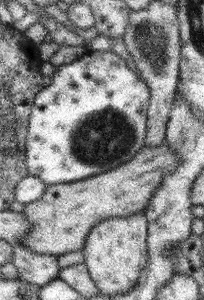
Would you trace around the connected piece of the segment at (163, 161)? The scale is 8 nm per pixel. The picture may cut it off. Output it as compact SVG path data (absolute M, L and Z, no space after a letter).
M164 140L158 147L143 147L132 158L132 161L103 174L86 178L83 181L46 185L42 196L33 200L30 204L26 204L21 212L22 217L30 223L30 230L19 238L18 243L34 254L49 254L56 257L66 254L66 252L81 250L92 226L99 225L100 222L108 218L126 218L130 214L143 212L147 208L152 194L155 193L156 189L159 189L160 182L164 180L165 174L170 174L172 170L176 170L176 165L178 165L178 157L174 155L174 151L170 151L168 143Z

